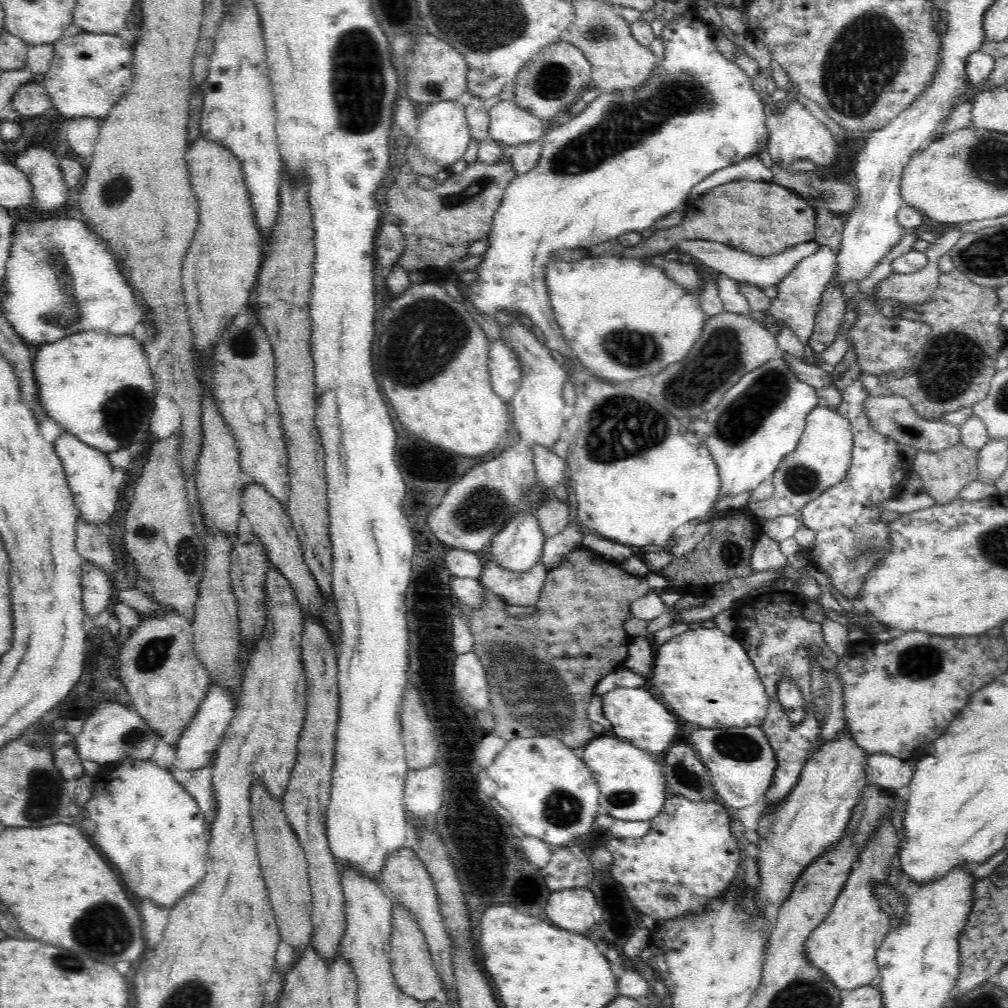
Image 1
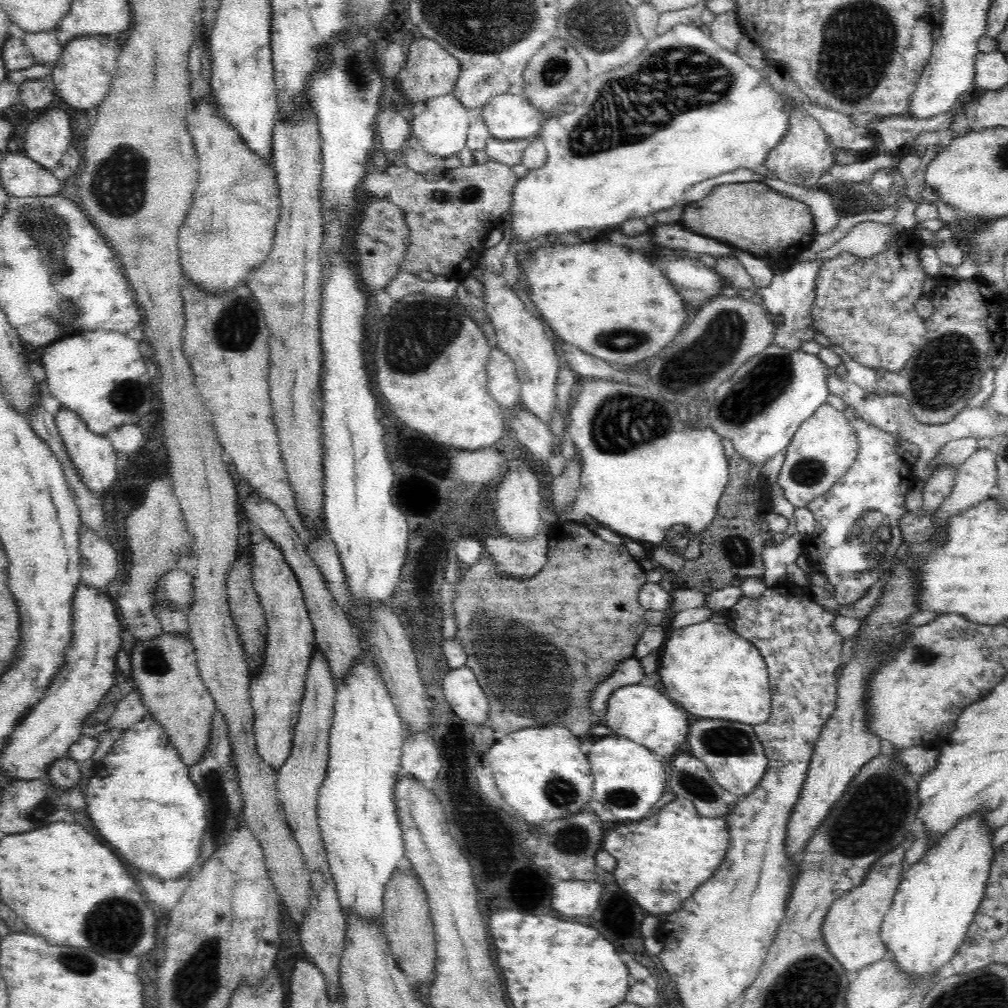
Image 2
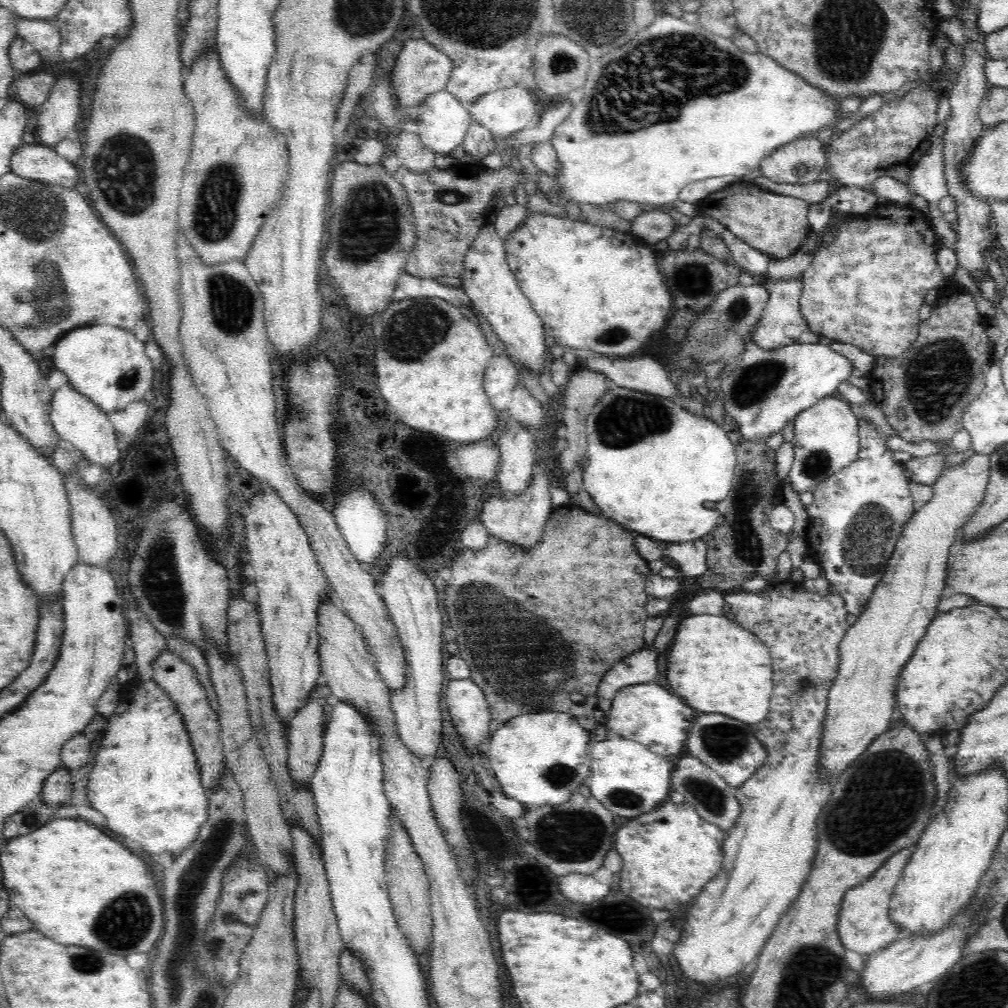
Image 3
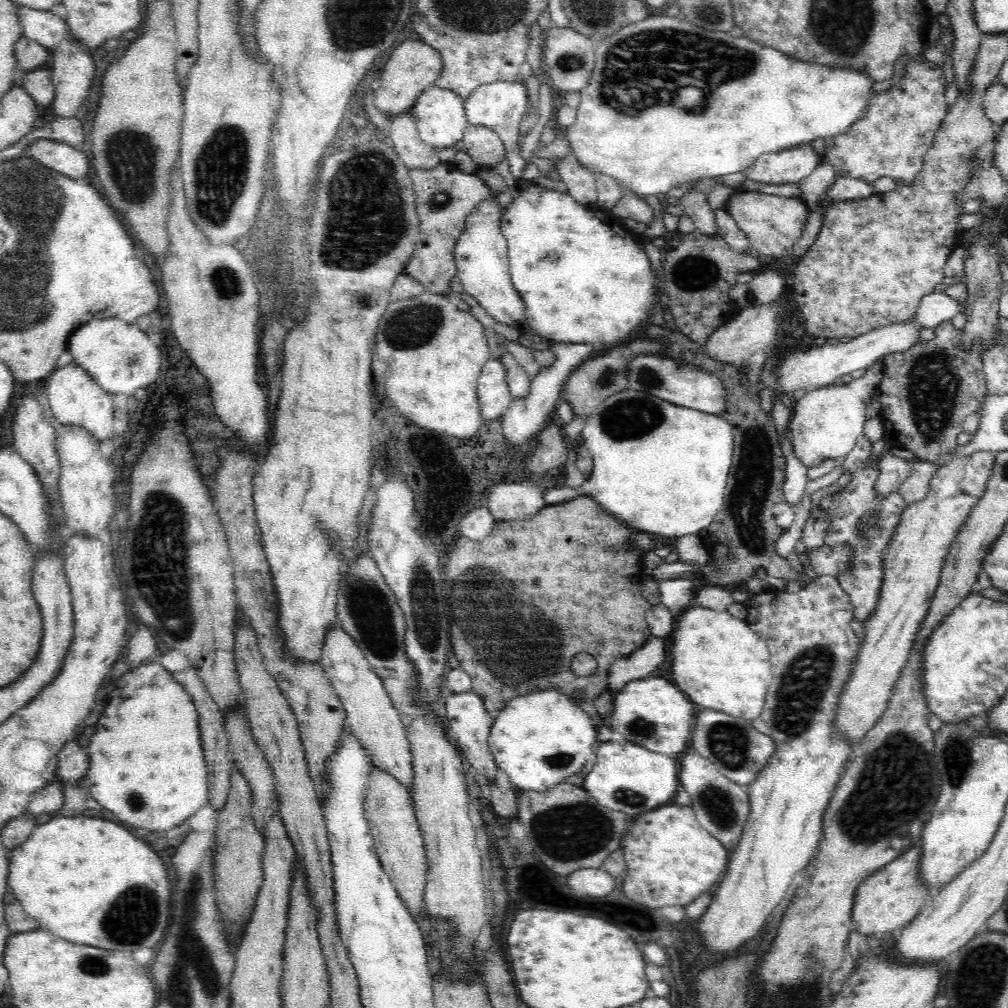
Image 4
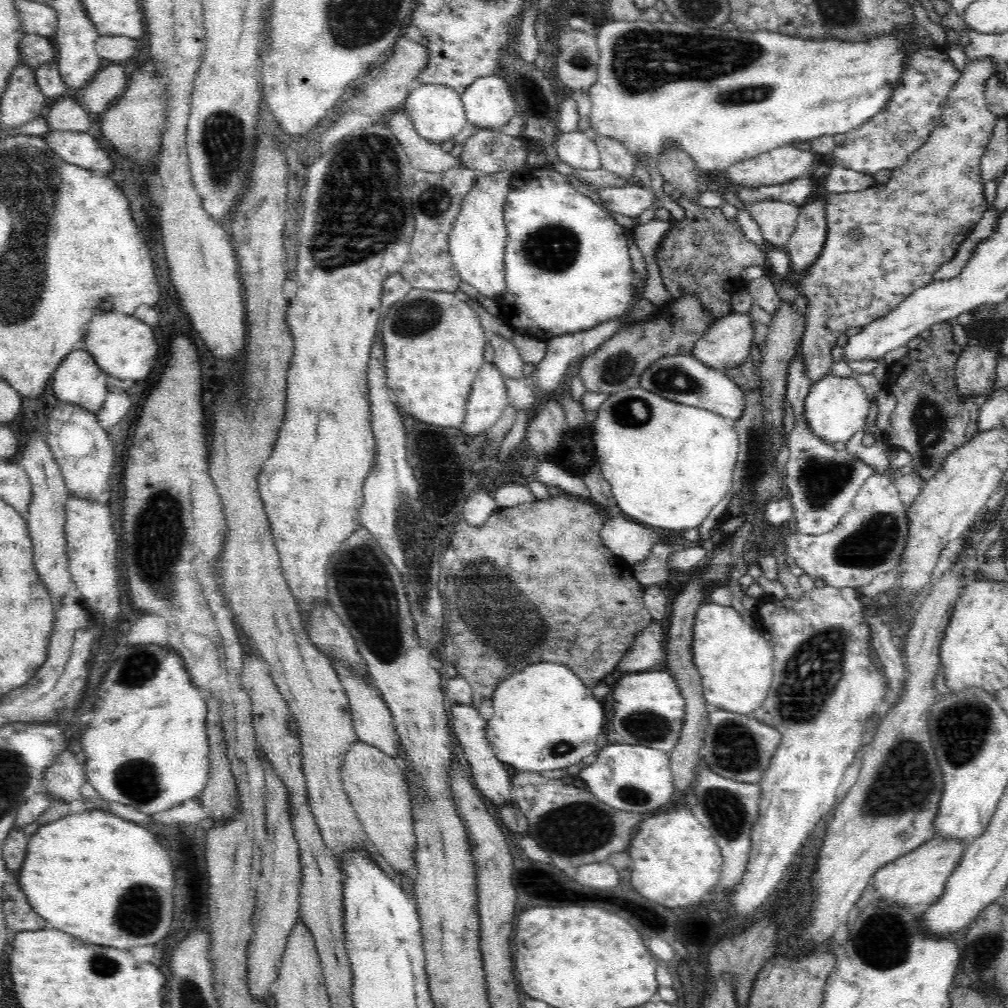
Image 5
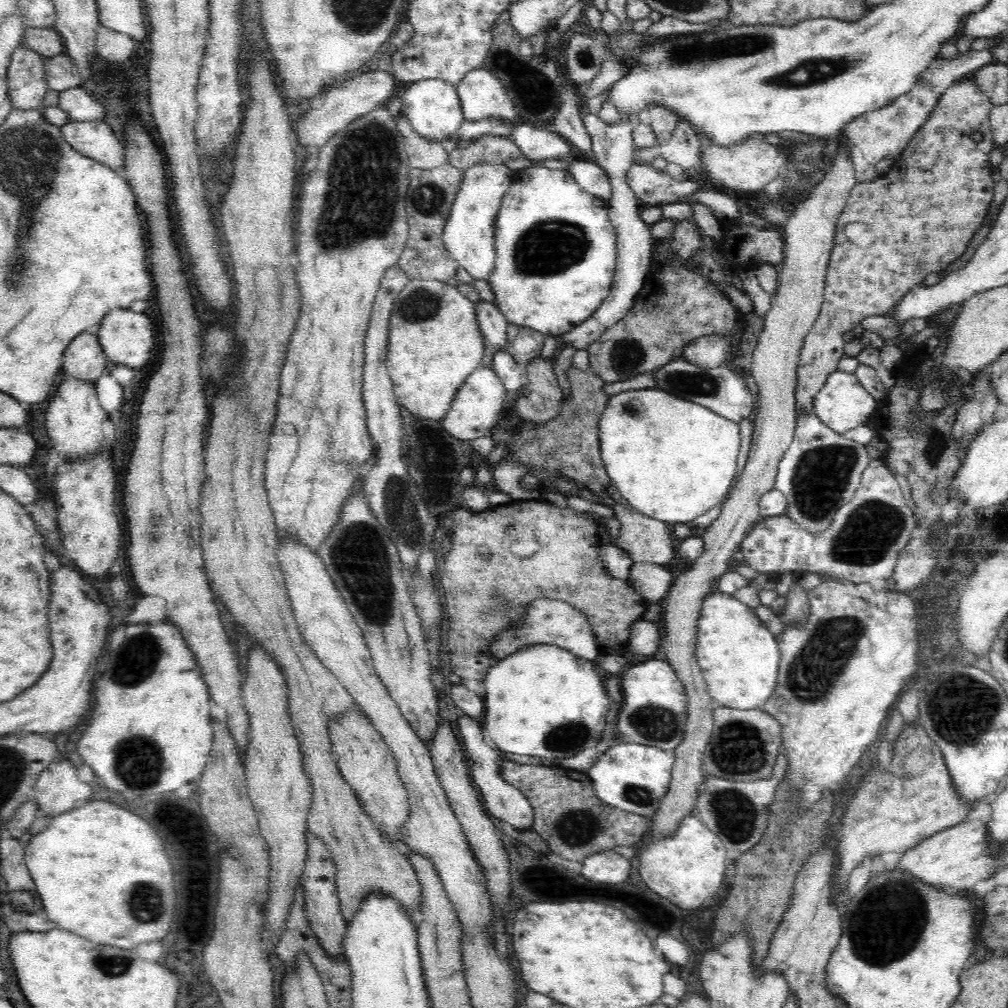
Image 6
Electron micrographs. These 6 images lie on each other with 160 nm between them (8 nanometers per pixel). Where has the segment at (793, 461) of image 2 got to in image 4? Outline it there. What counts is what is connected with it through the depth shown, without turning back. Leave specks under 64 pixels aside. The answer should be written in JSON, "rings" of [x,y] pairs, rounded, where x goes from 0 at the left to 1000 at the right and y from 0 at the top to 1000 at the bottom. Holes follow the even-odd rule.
{"rings":[[[875,360],[861,365],[859,371],[847,375],[843,381],[823,381],[804,387],[790,396],[782,422],[790,454],[800,463],[813,462],[817,456],[828,454],[832,458],[849,442],[850,435],[857,432],[860,418],[858,395],[869,389],[877,371]]]}

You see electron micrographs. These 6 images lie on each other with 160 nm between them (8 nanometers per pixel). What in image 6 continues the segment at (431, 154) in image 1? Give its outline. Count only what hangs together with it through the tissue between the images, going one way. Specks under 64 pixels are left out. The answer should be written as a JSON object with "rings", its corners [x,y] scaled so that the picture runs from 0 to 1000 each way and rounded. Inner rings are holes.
{"rings":[[[437,78],[414,79],[405,83],[398,98],[399,115],[403,116],[421,137],[438,140],[445,135],[451,135],[452,129],[461,117],[457,101],[453,94],[453,84]]]}

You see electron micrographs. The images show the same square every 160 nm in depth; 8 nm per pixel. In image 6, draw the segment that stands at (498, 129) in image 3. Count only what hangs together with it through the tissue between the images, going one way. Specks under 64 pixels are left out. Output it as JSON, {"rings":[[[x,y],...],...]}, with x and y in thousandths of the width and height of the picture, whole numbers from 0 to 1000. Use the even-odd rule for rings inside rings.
{"rings":[[[480,66],[466,69],[453,84],[453,94],[457,101],[457,108],[462,119],[472,121],[480,117],[500,117],[504,120],[513,119],[513,111],[509,106],[509,101],[504,96],[498,80],[492,76],[488,70]]]}

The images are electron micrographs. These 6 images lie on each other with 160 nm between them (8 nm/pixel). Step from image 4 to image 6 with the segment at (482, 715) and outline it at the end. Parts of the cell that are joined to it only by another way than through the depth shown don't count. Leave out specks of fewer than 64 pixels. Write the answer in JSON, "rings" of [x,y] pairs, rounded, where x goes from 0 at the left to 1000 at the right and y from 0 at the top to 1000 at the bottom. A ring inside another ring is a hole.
{"rings":[[[455,708],[451,709],[451,720],[454,720],[454,728],[461,744],[462,753],[468,756],[468,775],[470,779],[474,780],[474,785],[478,787],[480,793],[480,802],[486,806],[490,812],[500,815],[504,815],[516,825],[516,823],[528,823],[528,816],[530,813],[529,802],[526,796],[512,781],[504,778],[497,770],[498,750],[495,743],[483,734],[478,724],[478,717],[472,712],[465,711],[464,709]]]}

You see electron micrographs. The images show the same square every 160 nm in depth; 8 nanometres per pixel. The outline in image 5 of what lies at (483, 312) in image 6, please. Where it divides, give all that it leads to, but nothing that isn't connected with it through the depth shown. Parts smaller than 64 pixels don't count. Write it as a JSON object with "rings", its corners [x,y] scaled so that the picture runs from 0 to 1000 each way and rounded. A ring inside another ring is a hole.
{"rings":[[[481,329],[481,333],[490,345],[489,360],[496,366],[496,369],[503,375],[519,376],[521,361],[508,338],[502,337],[489,329]]]}

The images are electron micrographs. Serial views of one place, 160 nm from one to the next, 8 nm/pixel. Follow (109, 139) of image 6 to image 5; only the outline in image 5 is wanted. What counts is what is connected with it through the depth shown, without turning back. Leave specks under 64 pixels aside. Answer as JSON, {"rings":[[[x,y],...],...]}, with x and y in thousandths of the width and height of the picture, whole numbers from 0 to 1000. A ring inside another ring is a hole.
{"rings":[[[54,129],[42,135],[48,147],[62,159],[79,167],[90,169],[111,169],[111,159],[107,151],[91,136],[87,130],[69,131]]]}

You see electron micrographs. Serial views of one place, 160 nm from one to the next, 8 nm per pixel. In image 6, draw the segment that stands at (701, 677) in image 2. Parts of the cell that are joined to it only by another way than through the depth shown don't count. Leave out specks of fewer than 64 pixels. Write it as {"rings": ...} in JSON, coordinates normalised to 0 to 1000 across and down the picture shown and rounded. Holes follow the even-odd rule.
{"rings":[[[712,586],[698,593],[691,617],[689,652],[702,688],[715,700],[732,704],[755,702],[770,683],[775,655],[773,641],[747,605],[726,589]]]}

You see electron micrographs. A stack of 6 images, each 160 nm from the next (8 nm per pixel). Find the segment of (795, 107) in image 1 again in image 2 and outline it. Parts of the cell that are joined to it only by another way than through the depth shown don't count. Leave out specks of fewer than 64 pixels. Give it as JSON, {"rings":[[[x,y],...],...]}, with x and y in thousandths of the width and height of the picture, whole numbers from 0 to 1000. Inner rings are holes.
{"rings":[[[794,107],[788,108],[783,115],[783,126],[776,139],[763,151],[757,162],[757,170],[765,170],[772,178],[797,186],[812,186],[812,178],[827,161],[828,146],[822,141],[813,122],[802,115]]]}

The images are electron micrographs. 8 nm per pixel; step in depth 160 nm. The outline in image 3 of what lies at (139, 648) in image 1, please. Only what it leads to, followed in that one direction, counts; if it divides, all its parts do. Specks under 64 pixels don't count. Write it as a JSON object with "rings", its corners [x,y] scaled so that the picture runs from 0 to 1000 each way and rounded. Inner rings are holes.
{"rings":[[[165,644],[152,655],[150,675],[166,688],[166,691],[172,695],[174,702],[181,709],[182,719],[188,728],[188,738],[196,761],[198,761],[200,779],[204,784],[214,782],[218,778],[218,772],[220,772],[225,761],[222,742],[219,737],[219,720],[216,705],[210,702],[206,696],[206,691],[198,674],[196,674],[194,664],[183,656],[181,652],[177,652]]]}

